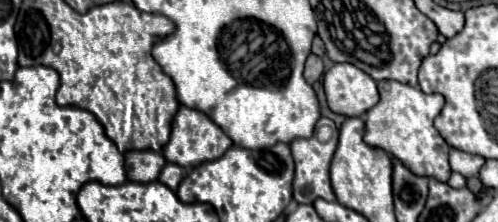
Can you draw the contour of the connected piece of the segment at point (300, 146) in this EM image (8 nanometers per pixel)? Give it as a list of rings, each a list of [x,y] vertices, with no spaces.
[[[320,117],[314,135],[310,139],[294,139],[290,143],[294,161],[296,161],[296,177],[294,177],[294,201],[312,205],[316,199],[334,201],[336,195],[330,182],[330,164],[338,144],[338,129],[332,120],[327,117]]]

